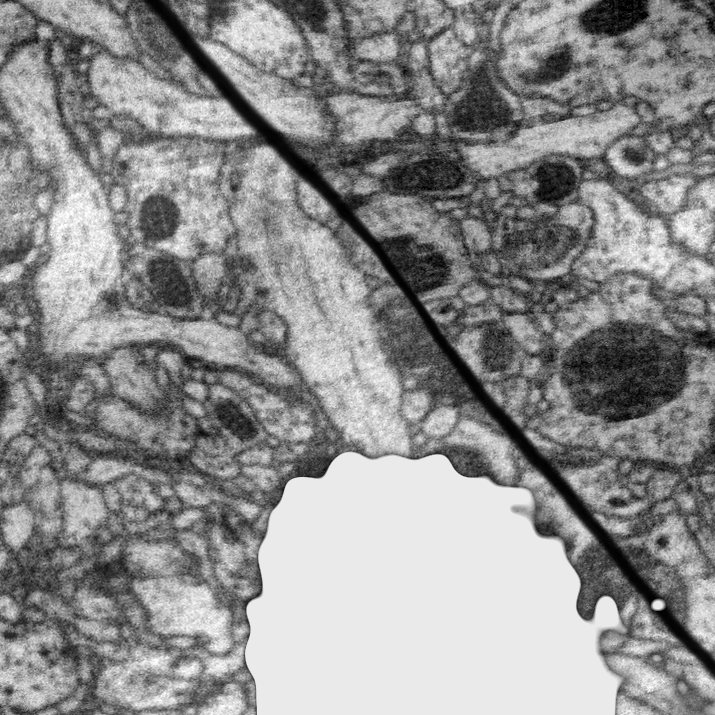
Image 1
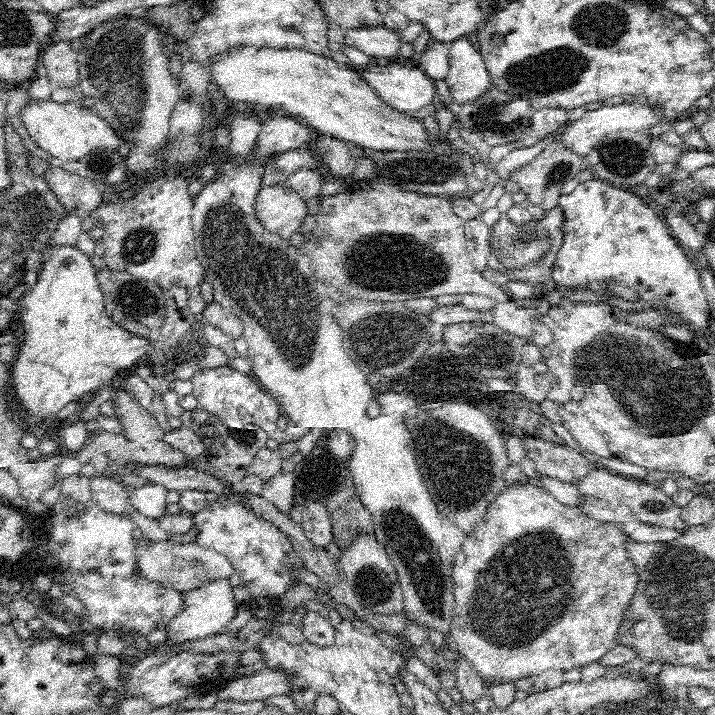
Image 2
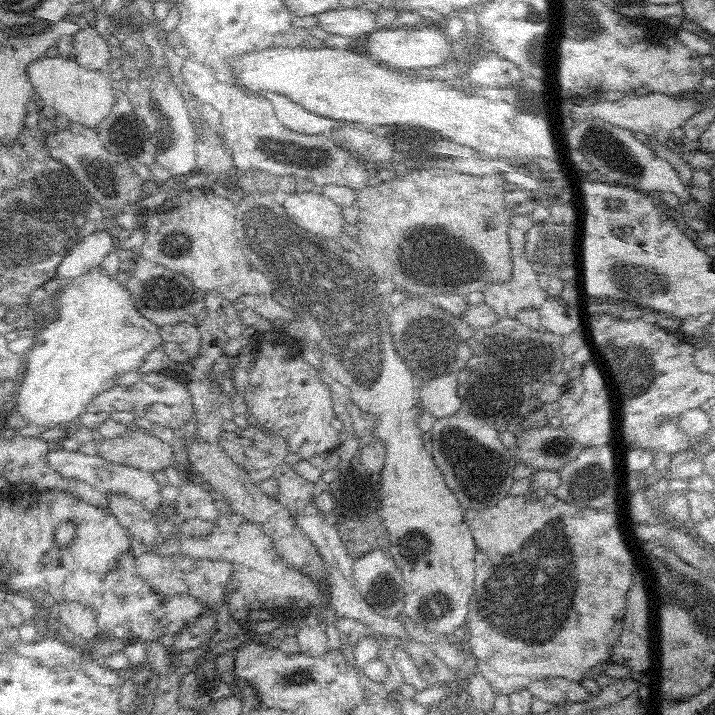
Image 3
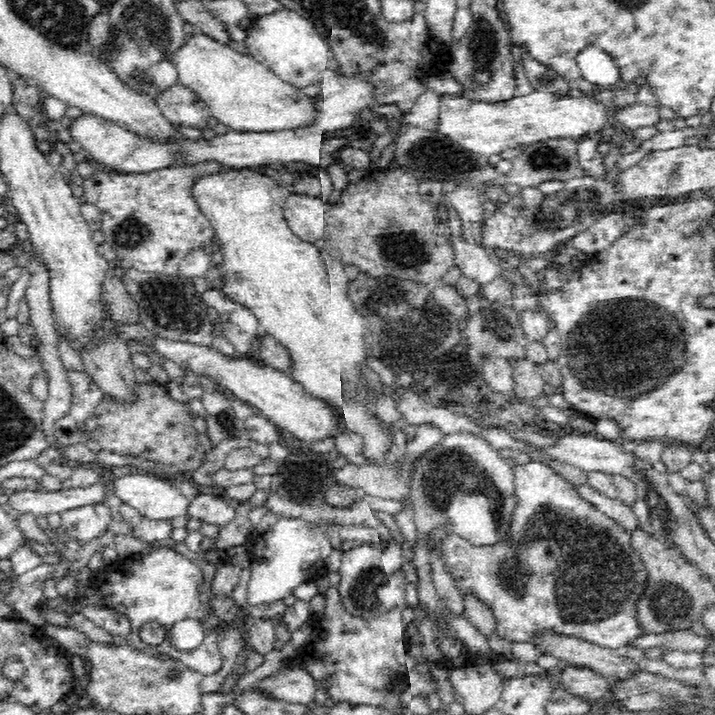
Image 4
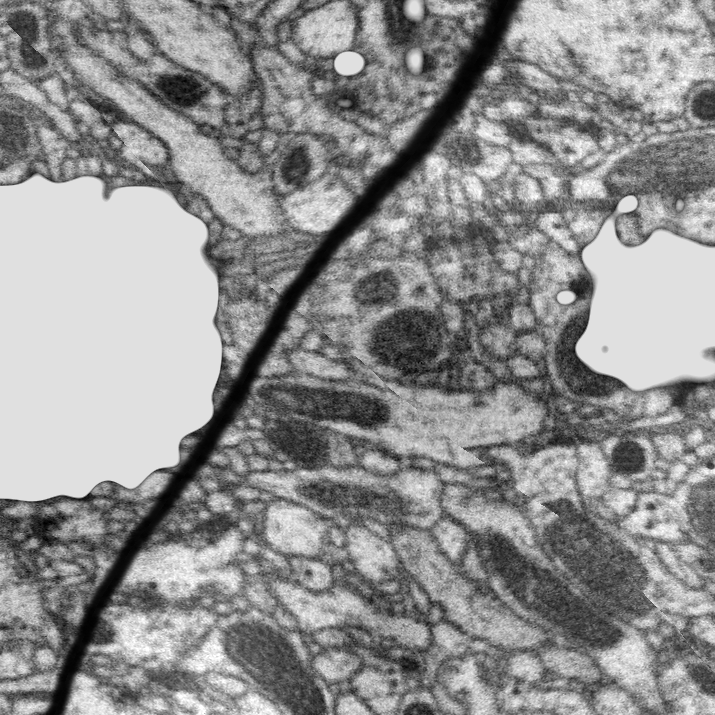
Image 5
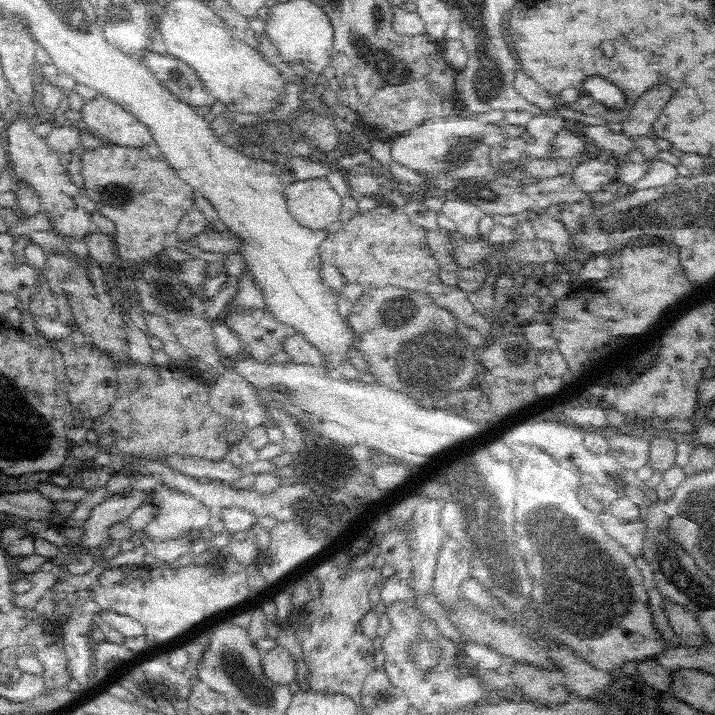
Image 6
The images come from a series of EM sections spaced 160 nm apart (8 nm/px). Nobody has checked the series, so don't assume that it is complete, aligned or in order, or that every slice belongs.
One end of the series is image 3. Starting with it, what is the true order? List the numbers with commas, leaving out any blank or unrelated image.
3, 2, 1, 4, 6, 5

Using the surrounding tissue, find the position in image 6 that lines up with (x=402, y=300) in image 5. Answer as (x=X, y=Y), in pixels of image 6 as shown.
(x=426, y=323)

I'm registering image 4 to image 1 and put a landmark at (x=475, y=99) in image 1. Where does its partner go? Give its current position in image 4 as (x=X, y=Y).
(x=478, y=70)

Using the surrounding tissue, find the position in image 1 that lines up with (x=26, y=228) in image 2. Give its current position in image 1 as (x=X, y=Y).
(x=55, y=184)

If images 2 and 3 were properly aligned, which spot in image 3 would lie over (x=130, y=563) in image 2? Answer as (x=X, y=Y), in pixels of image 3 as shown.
(x=132, y=565)

